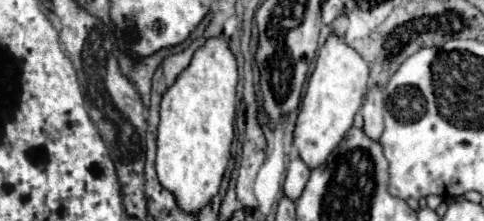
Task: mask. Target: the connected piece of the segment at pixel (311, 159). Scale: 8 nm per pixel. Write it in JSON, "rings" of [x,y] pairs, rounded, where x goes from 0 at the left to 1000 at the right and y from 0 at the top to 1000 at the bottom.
{"rings":[[[682,149],[653,258],[653,312],[640,339],[632,430],[624,448],[616,548],[607,584],[607,656],[624,729],[649,765],[661,756],[674,710],[698,665],[711,602],[727,575],[727,529],[740,511],[748,439],[760,394],[760,285],[727,222],[707,167]]]}

